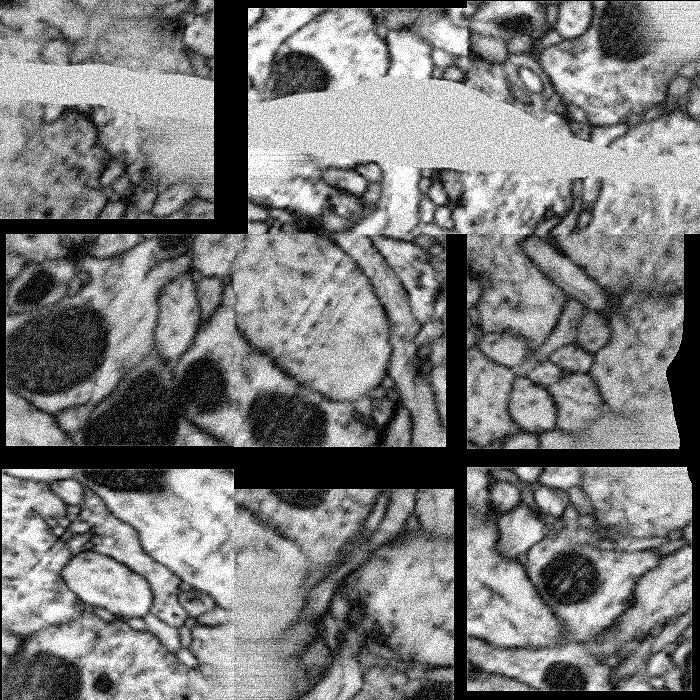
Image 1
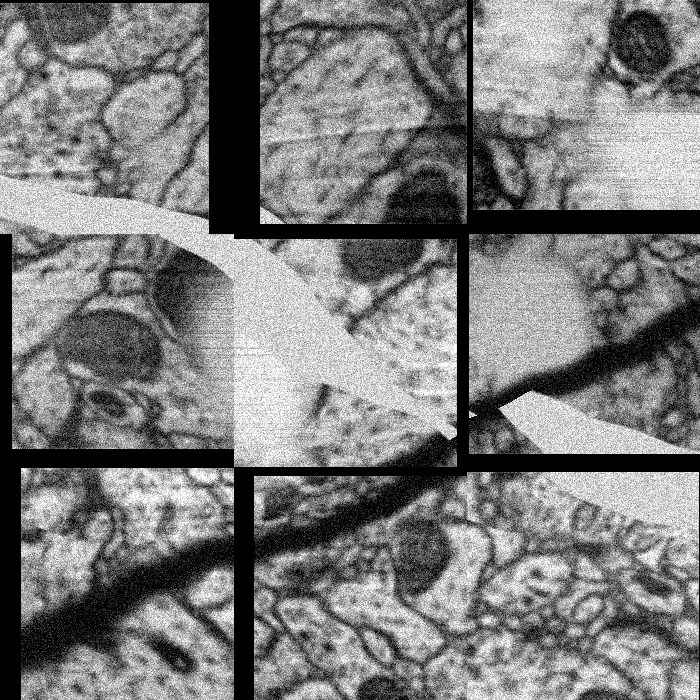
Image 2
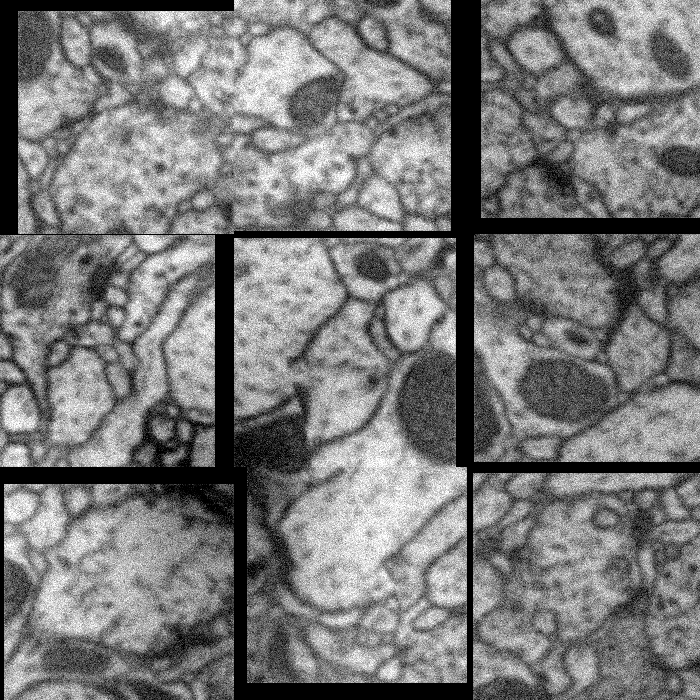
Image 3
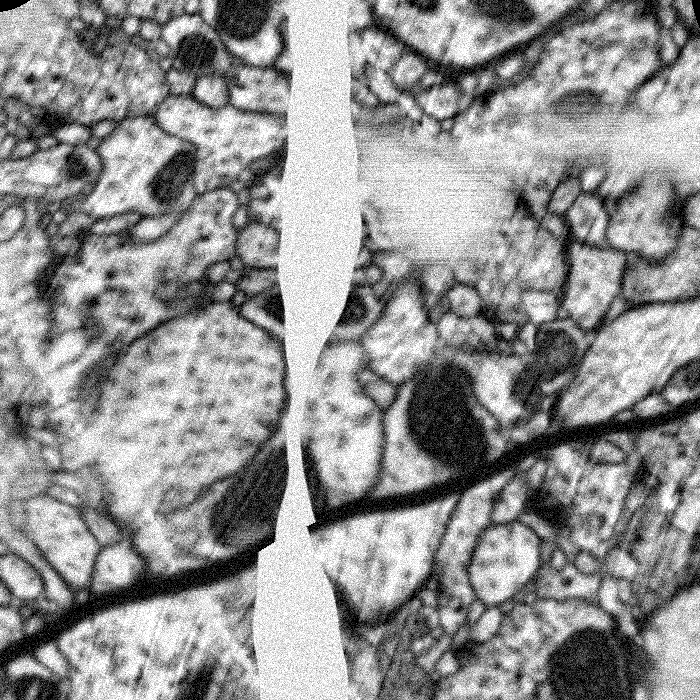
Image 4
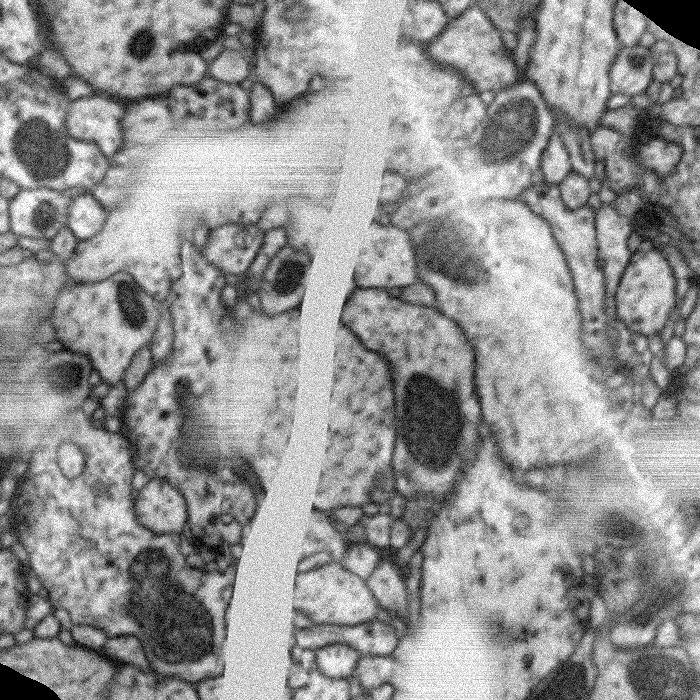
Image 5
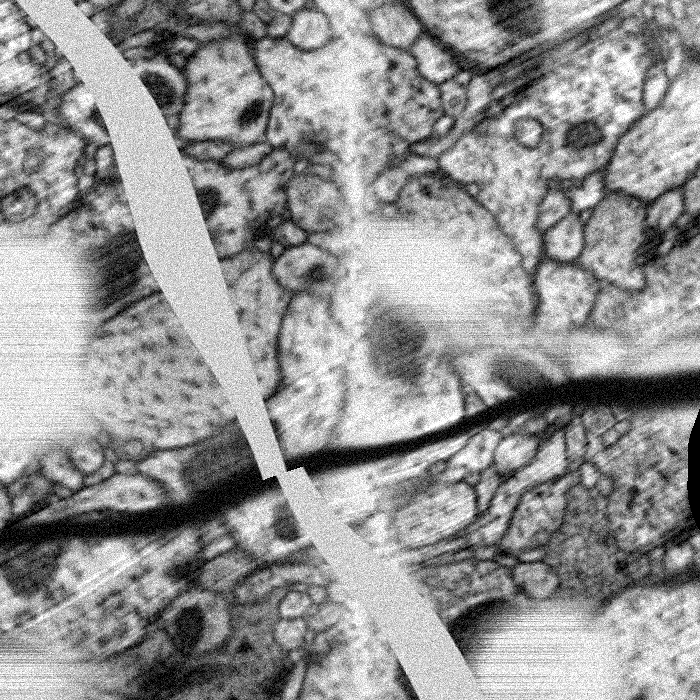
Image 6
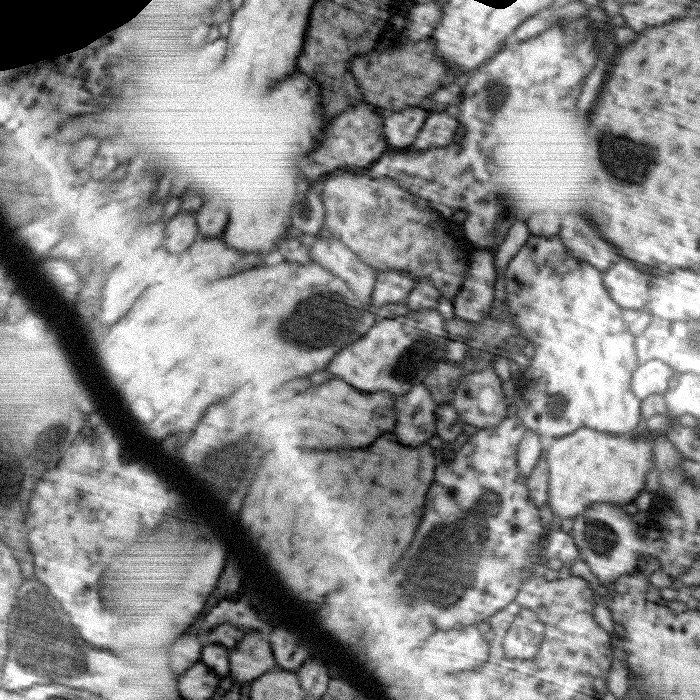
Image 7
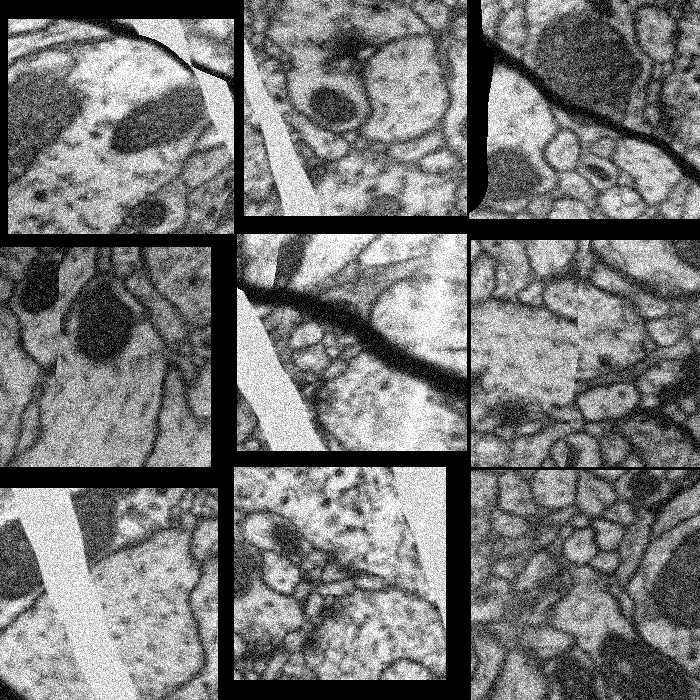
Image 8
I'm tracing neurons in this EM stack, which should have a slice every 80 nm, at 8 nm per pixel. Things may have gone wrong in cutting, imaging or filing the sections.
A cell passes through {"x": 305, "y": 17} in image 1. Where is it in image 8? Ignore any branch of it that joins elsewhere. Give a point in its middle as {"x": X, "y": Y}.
{"x": 500, "y": 355}

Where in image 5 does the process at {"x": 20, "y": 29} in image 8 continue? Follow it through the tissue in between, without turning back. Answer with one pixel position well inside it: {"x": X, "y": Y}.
{"x": 361, "y": 559}

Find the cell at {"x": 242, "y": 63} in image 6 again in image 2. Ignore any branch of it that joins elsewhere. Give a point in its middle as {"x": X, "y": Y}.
{"x": 454, "y": 574}

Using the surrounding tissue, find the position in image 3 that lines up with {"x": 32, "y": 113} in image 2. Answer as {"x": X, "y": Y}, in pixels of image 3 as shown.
{"x": 569, "y": 618}

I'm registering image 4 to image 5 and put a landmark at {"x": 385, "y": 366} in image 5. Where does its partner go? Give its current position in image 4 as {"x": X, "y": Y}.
{"x": 283, "y": 412}

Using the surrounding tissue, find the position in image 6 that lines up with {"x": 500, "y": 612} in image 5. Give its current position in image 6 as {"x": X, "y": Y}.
{"x": 56, "y": 560}

